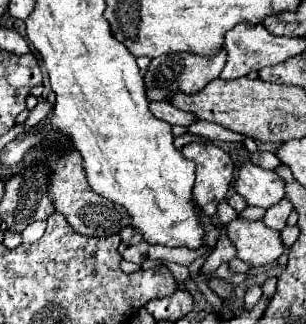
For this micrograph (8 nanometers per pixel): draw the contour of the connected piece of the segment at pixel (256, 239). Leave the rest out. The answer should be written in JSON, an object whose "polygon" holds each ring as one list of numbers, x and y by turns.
{"polygon":[[235,218,227,224,227,236,237,248,237,258,249,266,273,264,285,252,281,234,267,228,263,220,249,222]]}

